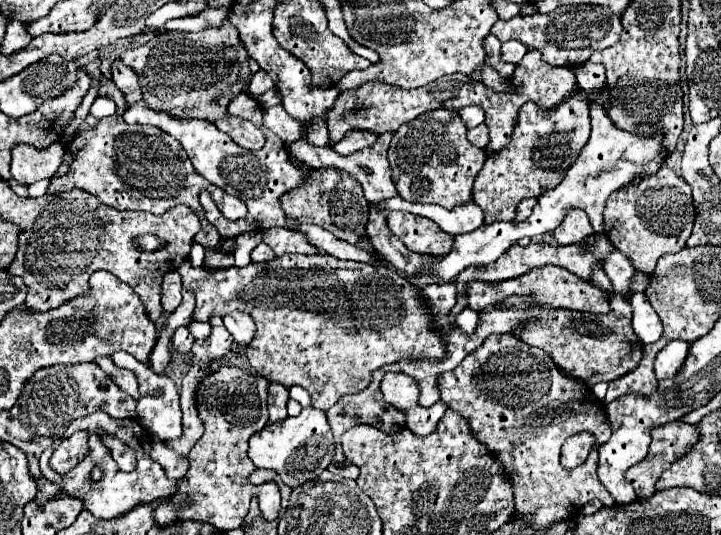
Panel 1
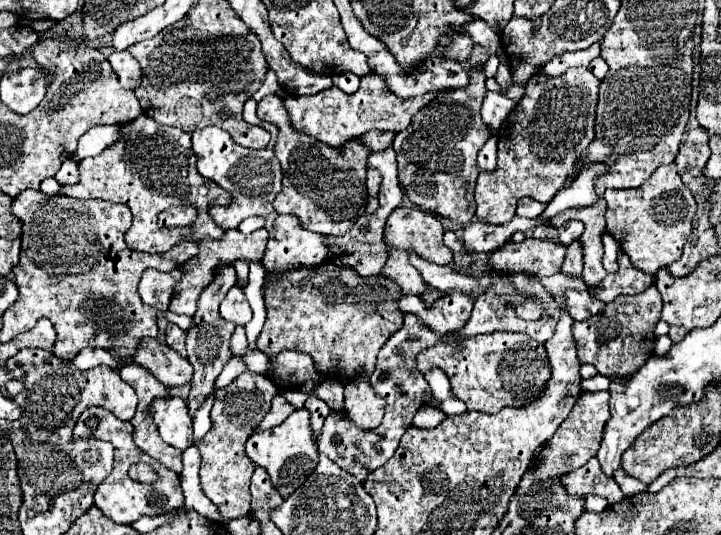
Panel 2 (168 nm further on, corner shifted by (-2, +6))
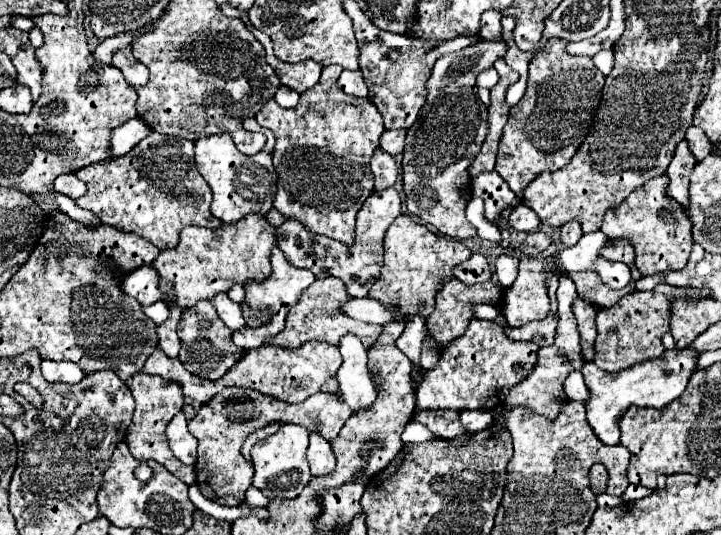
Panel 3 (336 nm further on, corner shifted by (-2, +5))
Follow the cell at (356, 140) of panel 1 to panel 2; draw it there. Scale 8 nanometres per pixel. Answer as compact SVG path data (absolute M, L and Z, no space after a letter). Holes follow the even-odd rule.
M367 132L361 138L373 152L381 152L381 150L387 150L393 144L395 132Z

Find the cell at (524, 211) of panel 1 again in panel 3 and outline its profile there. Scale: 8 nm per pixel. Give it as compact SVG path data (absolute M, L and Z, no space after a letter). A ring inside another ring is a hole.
M519 203L517 205L517 211L513 211L513 215L509 215L509 225L513 229L517 229L517 231L531 233L531 231L535 231L539 227L539 223L541 221L537 219L535 211L529 209L525 203Z

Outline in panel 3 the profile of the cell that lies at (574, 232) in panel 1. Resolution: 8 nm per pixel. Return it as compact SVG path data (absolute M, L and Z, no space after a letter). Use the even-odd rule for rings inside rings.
M569 221L569 223L565 223L565 225L559 229L559 233L561 233L561 243L563 243L565 247L569 247L569 245L577 243L577 239L583 235L581 223L579 223L579 221Z

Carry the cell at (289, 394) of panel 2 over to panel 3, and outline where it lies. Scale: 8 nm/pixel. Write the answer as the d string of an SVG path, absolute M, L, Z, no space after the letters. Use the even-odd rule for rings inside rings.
M227 387L225 391L215 395L209 403L205 403L199 409L199 413L189 421L189 431L199 441L195 463L197 485L209 501L227 507L237 507L245 501L245 491L253 481L255 471L253 463L241 455L241 445L249 433L271 421L297 423L307 429L313 427L315 421L319 421L321 435L325 435L327 441L333 441L339 435L345 419L349 419L349 415L351 407L343 403L337 395L315 393L301 403L287 403L249 387Z

